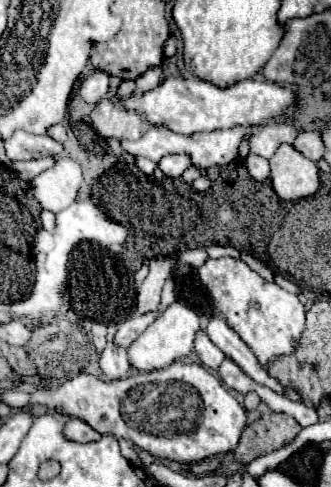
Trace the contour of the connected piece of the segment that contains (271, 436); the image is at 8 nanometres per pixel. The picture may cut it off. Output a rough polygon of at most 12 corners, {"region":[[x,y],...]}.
{"region":[[264,413],[242,433],[238,463],[288,445],[302,427]]}

